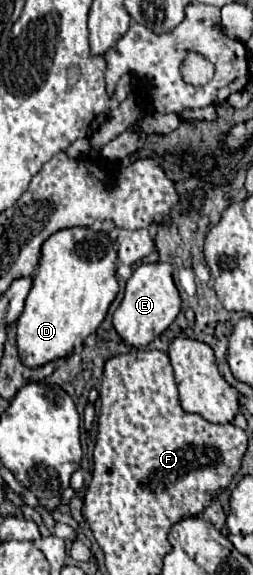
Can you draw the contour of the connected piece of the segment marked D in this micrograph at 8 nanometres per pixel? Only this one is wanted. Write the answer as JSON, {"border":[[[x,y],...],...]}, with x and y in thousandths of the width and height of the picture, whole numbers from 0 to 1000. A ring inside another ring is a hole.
{"border":[[[253,397],[166,424],[150,473],[126,483],[126,504],[63,560],[63,595],[79,626],[111,640],[261,623],[292,605],[379,577],[403,563],[474,497],[458,487],[466,424],[364,397]]]}

